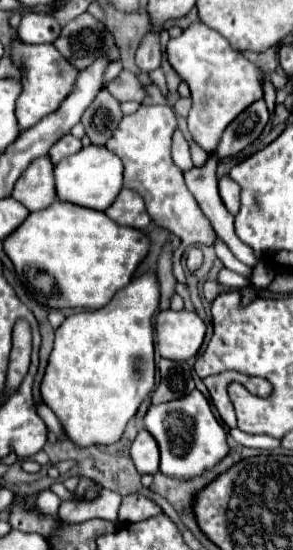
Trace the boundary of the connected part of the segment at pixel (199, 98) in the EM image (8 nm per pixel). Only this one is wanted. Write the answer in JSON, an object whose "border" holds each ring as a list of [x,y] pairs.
{"border":[[[203,21],[191,23],[179,37],[169,39],[167,59],[183,83],[191,89],[191,111],[187,117],[189,133],[197,145],[207,153],[213,153],[221,141],[225,127],[253,101],[263,97],[261,79],[263,73],[247,61],[239,51],[233,51],[229,43]]]}

